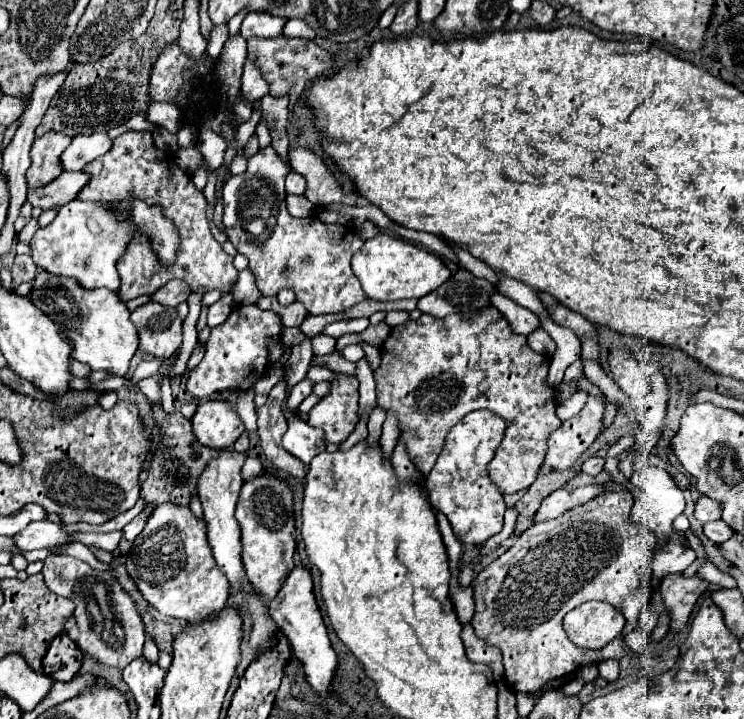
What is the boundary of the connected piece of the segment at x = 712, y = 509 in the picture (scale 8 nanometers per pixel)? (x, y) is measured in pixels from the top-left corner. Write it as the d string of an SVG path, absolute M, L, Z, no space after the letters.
M701 496L701 498L697 500L697 504L695 504L695 518L697 518L701 524L719 520L719 518L721 518L721 502L711 500L709 496Z

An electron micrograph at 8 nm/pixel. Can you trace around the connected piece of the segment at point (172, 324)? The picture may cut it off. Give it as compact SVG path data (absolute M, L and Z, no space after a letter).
M147 302L131 312L131 322L137 326L139 352L165 360L181 346L183 320L177 316L175 308Z

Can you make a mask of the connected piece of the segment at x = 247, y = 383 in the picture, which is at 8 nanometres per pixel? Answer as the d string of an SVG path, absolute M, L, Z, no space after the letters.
M235 306L229 318L211 330L205 342L205 356L197 368L189 370L189 380L185 382L191 396L207 400L215 392L227 390L249 390L267 370L267 338L281 336L281 318L271 310L261 310L259 306Z

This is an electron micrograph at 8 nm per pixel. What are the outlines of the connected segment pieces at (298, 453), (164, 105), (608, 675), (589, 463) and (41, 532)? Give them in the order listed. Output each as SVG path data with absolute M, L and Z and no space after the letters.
M289 414L289 428L283 436L283 446L289 454L299 458L305 466L325 450L325 440L321 430L309 426L305 420L301 420L297 414Z
M155 102L147 110L147 118L171 134L177 134L181 128L181 110L169 102Z
M605 660L599 664L599 676L613 682L619 676L619 662L617 660Z
M593 456L593 458L589 458L589 460L585 460L585 464L583 464L583 470L585 470L585 474L599 474L601 470L603 470L603 464L605 464L605 460L603 458L597 458L597 456Z
M49 520L31 522L13 536L13 542L23 552L37 548L55 548L59 544L69 542L69 532L65 532L59 524L53 524Z

